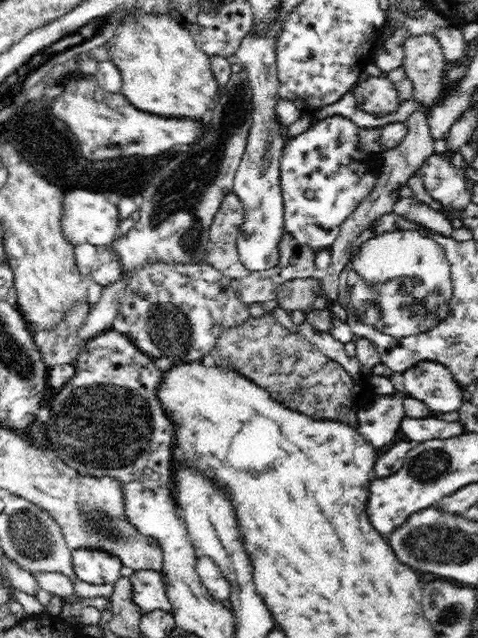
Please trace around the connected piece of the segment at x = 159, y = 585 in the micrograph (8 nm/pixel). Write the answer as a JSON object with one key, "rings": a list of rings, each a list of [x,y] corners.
{"rings":[[[137,570],[129,577],[133,600],[142,614],[153,610],[172,612],[165,591],[165,576],[155,570]]]}

